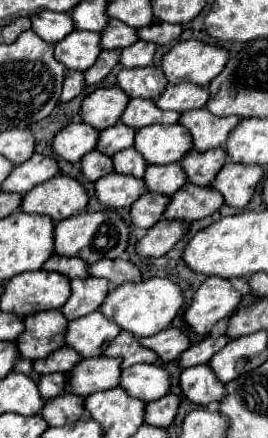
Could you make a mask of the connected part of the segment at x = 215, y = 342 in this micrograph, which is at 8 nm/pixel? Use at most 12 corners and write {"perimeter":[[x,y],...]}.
{"perimeter":[[206,337],[178,359],[180,369],[204,365],[228,337]]}

